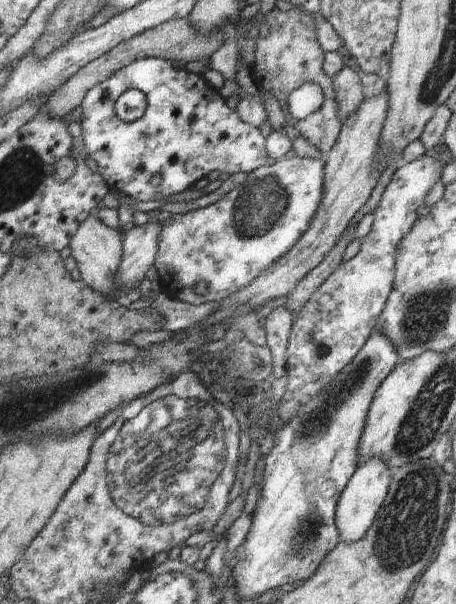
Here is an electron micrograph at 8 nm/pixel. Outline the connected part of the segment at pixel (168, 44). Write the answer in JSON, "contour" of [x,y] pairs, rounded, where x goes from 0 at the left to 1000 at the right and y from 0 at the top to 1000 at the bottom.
{"contour":[[[406,30],[364,35],[353,41],[303,55],[279,68],[265,70],[243,84],[221,89],[221,94],[186,106],[169,121],[162,121],[116,151],[90,180],[114,195],[151,199],[156,187],[180,172],[189,154],[202,144],[230,134],[259,114],[270,114],[276,108],[309,96],[357,96],[371,101],[393,99],[406,104],[419,99],[458,98],[480,81],[485,71],[482,58],[480,53],[441,56],[421,41],[414,41],[414,35]]]}

